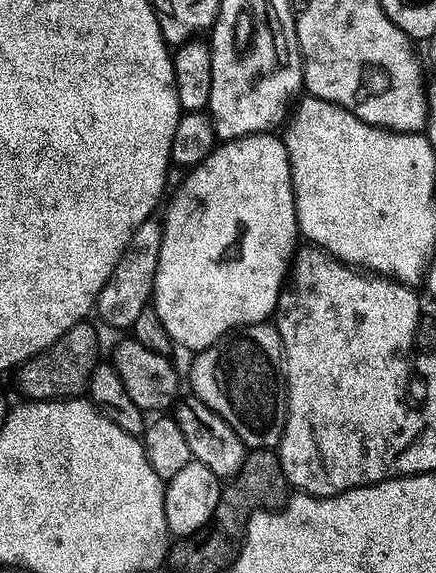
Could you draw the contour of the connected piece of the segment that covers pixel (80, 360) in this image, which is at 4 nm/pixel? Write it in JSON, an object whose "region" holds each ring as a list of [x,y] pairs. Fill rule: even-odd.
{"region":[[[90,323],[73,325],[63,337],[56,339],[43,353],[37,353],[17,370],[18,385],[31,401],[74,399],[87,386],[90,370],[99,360],[98,333]]]}

